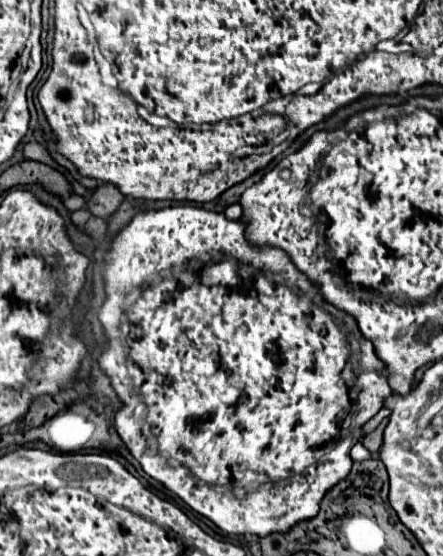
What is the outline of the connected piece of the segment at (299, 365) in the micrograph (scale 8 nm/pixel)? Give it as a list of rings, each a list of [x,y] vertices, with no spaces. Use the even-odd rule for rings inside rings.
[[[179,205],[179,207],[159,209],[159,211],[137,213],[115,235],[115,239],[111,241],[109,253],[105,253],[105,257],[103,257],[105,267],[103,267],[101,275],[103,275],[103,283],[105,283],[105,301],[97,309],[97,317],[105,329],[105,333],[109,333],[109,321],[113,321],[113,345],[107,345],[97,361],[101,361],[99,367],[103,369],[105,375],[111,377],[111,387],[123,401],[123,409],[115,415],[115,429],[121,435],[125,447],[131,451],[131,455],[141,463],[143,471],[147,475],[151,475],[153,479],[157,479],[159,483],[163,483],[169,491],[177,493],[191,509],[195,509],[203,517],[211,519],[221,531],[237,533],[237,535],[251,533],[257,537],[267,537],[273,533],[287,533],[297,523],[317,517],[321,499],[325,497],[325,493],[331,491],[339,481],[343,481],[349,475],[351,465],[353,465],[353,461],[349,457],[349,449],[353,447],[353,439],[351,439],[353,431],[347,425],[349,417],[353,417],[353,429],[361,429],[371,417],[375,417],[375,413],[383,407],[385,399],[389,395],[393,395],[393,391],[389,387],[389,375],[387,375],[385,363],[381,363],[379,357],[375,355],[373,343],[363,339],[361,335],[355,335],[355,333],[359,333],[355,319],[349,317],[347,313],[343,313],[341,309],[333,307],[331,303],[327,303],[321,297],[319,289],[313,283],[309,283],[309,279],[301,271],[295,269],[295,265],[291,263],[289,255],[283,249],[273,247],[273,245],[269,245],[269,247],[251,245],[245,237],[245,229],[247,229],[245,221],[231,221],[223,213],[205,211],[205,209],[191,207],[191,205]],[[349,335],[359,337],[357,345],[363,345],[361,347],[361,367],[371,367],[369,373],[361,373],[361,375],[351,373],[349,377],[343,377],[343,371],[349,369],[347,367],[349,353],[351,353]],[[143,415],[149,419],[153,433],[157,437],[157,447],[159,447],[157,455],[167,461],[171,461],[171,459],[177,461],[175,467],[173,465],[155,465],[155,455],[147,453],[147,443],[141,435]],[[235,489],[239,489],[243,493],[251,492],[248,492],[244,499],[239,499]]]

